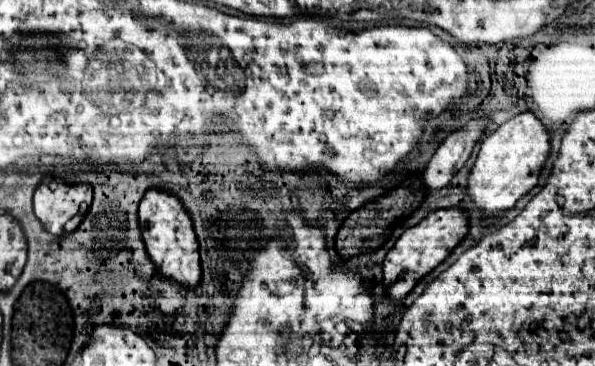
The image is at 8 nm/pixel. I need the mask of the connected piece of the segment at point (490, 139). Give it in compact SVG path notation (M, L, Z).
M533 112L517 114L515 118L499 126L497 132L483 138L477 162L469 174L469 198L483 214L497 214L513 208L521 196L537 186L549 152L551 138L547 128L535 118Z

